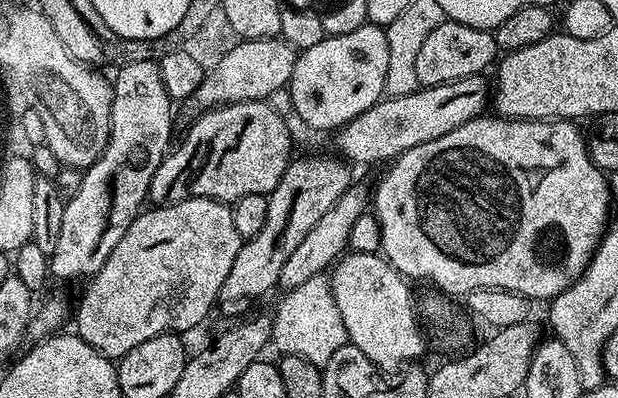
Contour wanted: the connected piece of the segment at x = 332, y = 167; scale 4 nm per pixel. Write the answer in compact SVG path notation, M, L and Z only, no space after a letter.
M342 157L335 158L299 158L288 166L285 176L273 188L267 199L269 212L265 215L265 224L257 236L246 239L236 249L233 268L221 284L217 310L223 314L243 314L258 298L263 298L271 289L279 286L281 268L285 260L297 249L297 244L309 236L313 224L341 200L341 196L353 184L352 167Z

